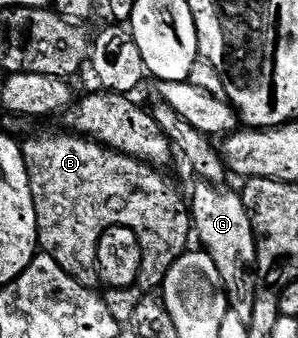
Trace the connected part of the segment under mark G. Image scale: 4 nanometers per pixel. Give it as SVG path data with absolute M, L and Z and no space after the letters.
M199 181L192 198L192 226L201 249L212 256L216 268L226 285L230 308L241 318L249 319L254 308L254 297L258 295L259 281L256 277L258 265L258 240L250 223L250 213L242 203L241 193L224 190L221 185Z

